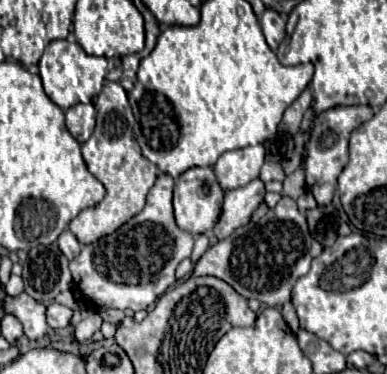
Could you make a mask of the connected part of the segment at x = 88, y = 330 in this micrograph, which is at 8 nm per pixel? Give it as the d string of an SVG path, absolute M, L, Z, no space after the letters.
M96 312L94 313L94 317L88 317L86 321L83 319L75 326L75 339L79 343L90 340L95 331L101 328L102 323L103 319L101 318L100 314Z

